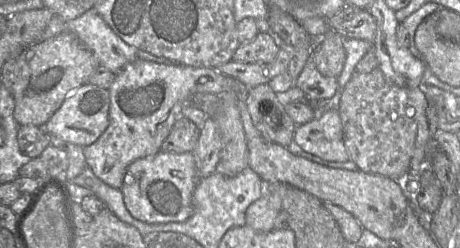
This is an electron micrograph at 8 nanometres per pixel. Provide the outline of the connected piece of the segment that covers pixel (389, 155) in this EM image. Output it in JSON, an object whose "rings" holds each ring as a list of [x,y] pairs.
{"rings":[[[377,67],[369,73],[355,73],[342,91],[338,111],[343,125],[344,144],[358,169],[376,173],[403,182],[409,175],[410,161],[417,136],[418,122],[429,102],[421,87],[399,87],[390,82]]]}

